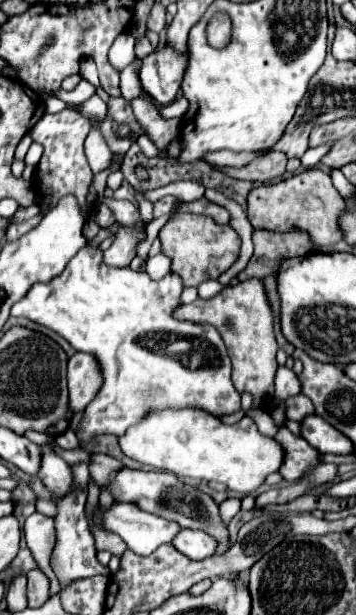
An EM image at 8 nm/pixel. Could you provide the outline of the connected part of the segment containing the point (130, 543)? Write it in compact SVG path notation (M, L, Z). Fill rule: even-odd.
M113 503L109 509L97 507L93 511L93 523L95 523L95 527L99 527L103 531L119 535L127 543L127 547L131 551L135 551L137 555L151 555L161 543L171 543L173 537L181 531L181 527L177 523L171 523L153 513L147 513L147 511L139 509L135 503Z

